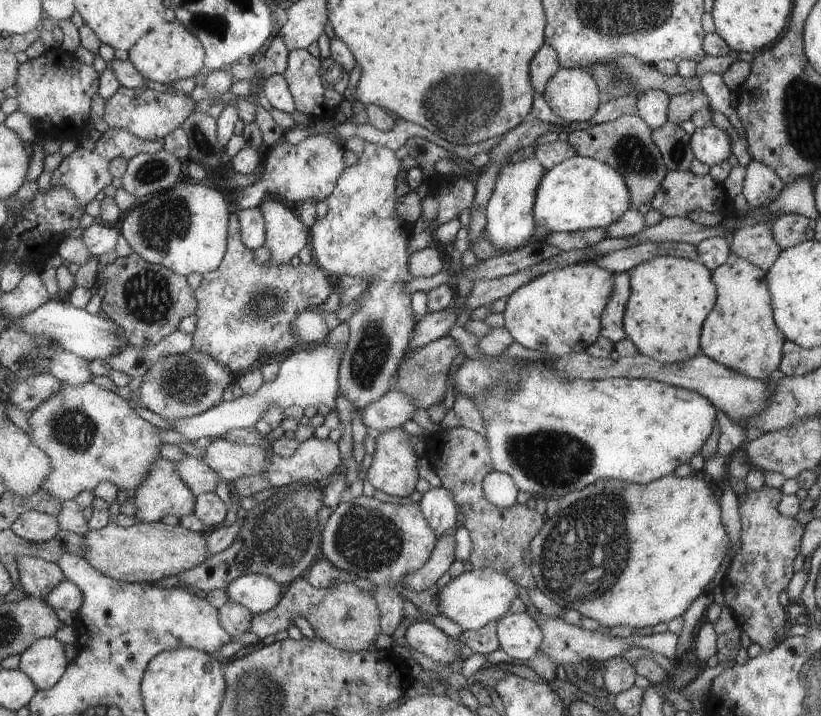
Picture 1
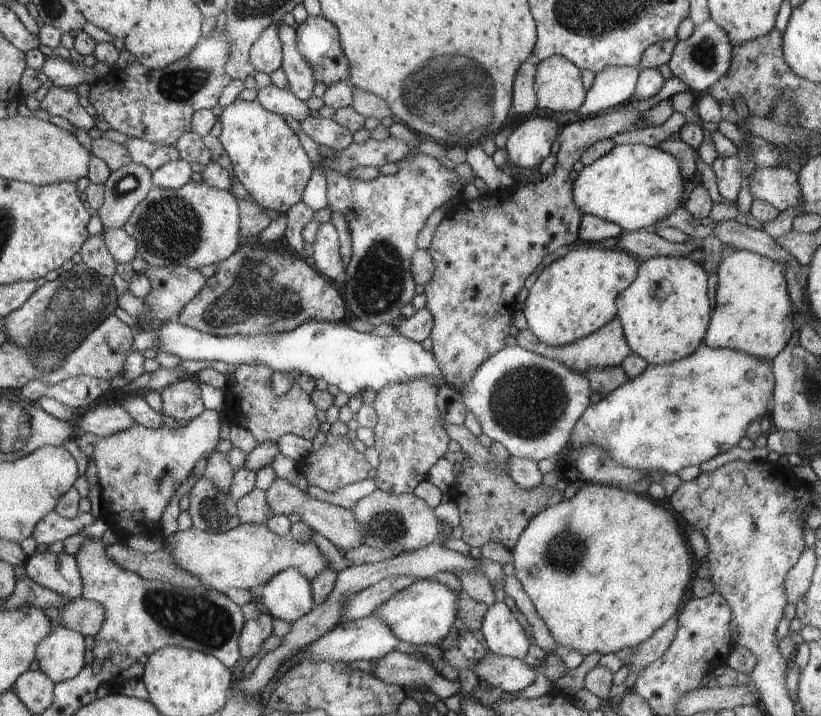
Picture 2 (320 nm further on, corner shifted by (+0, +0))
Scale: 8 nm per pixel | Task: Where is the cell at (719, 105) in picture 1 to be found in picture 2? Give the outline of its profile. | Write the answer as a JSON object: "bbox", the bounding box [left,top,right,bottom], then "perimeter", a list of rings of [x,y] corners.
{"bbox":[667,17,733,96],"perimeter":[[[710,17],[707,21],[697,24],[691,36],[686,40],[679,40],[672,52],[670,61],[667,63],[673,76],[686,84],[687,90],[700,96],[708,91],[718,80],[727,74],[732,66],[733,52],[731,37],[716,24]]]}

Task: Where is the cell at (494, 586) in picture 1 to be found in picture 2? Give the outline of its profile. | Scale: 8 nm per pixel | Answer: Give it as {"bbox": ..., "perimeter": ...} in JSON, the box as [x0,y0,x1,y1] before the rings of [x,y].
{"bbox":[373,578,466,646],"perimeter":[[[434,578],[422,579],[398,591],[391,599],[385,600],[381,605],[378,605],[373,610],[373,616],[385,621],[386,626],[391,628],[400,642],[404,641],[414,646],[434,645],[443,641],[448,632],[450,632],[450,628],[454,627],[455,616],[459,615],[460,602],[462,602],[463,595],[466,594],[454,594],[452,590],[449,590],[447,586],[439,583]]]}

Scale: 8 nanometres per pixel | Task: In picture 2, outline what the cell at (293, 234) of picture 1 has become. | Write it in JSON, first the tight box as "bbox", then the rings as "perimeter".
{"bbox":[313,222,345,281],"perimeter":[[[332,222],[322,223],[318,230],[314,245],[313,263],[324,276],[330,280],[343,281],[345,276],[344,262],[340,255],[340,242],[338,232]]]}

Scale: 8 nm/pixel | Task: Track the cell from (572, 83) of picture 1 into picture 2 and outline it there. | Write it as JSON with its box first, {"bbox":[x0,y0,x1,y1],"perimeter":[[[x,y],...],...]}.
{"bbox":[535,55,587,112],"perimeter":[[[560,55],[539,61],[535,72],[538,106],[548,112],[577,112],[587,96],[580,69],[579,65]]]}

